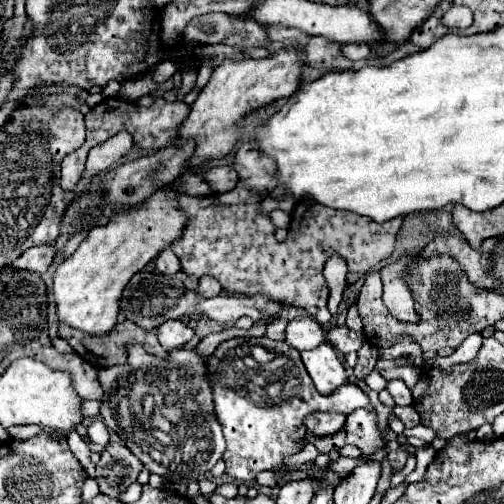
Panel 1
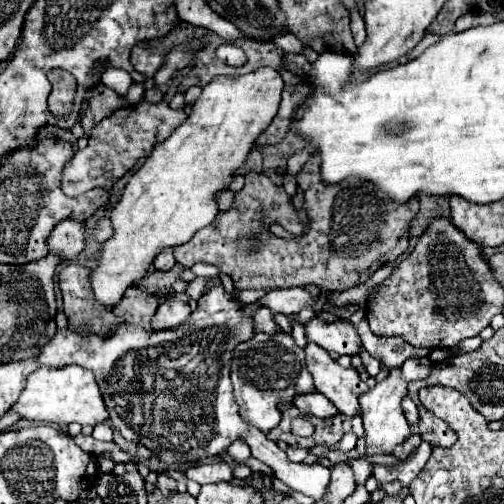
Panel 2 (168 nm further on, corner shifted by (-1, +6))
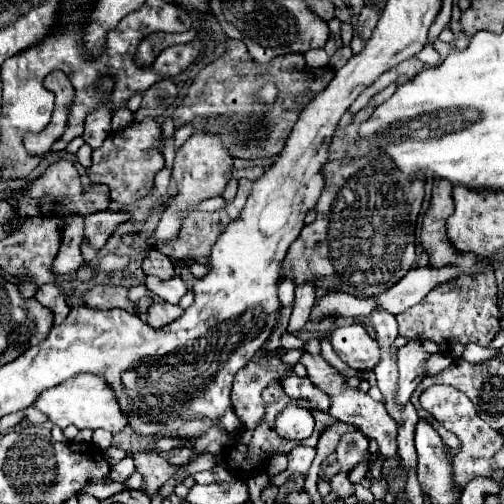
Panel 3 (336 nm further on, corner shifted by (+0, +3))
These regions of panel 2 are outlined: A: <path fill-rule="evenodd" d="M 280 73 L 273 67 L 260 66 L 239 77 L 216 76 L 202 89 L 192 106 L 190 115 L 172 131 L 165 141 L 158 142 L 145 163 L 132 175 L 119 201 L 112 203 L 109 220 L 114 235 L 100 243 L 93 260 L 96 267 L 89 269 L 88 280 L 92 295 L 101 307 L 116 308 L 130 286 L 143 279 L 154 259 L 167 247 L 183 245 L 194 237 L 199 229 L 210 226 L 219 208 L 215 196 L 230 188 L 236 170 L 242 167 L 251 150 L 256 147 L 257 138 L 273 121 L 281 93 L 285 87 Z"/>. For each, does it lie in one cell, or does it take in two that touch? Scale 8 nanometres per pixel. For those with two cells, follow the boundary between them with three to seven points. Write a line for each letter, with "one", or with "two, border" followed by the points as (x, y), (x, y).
A: one

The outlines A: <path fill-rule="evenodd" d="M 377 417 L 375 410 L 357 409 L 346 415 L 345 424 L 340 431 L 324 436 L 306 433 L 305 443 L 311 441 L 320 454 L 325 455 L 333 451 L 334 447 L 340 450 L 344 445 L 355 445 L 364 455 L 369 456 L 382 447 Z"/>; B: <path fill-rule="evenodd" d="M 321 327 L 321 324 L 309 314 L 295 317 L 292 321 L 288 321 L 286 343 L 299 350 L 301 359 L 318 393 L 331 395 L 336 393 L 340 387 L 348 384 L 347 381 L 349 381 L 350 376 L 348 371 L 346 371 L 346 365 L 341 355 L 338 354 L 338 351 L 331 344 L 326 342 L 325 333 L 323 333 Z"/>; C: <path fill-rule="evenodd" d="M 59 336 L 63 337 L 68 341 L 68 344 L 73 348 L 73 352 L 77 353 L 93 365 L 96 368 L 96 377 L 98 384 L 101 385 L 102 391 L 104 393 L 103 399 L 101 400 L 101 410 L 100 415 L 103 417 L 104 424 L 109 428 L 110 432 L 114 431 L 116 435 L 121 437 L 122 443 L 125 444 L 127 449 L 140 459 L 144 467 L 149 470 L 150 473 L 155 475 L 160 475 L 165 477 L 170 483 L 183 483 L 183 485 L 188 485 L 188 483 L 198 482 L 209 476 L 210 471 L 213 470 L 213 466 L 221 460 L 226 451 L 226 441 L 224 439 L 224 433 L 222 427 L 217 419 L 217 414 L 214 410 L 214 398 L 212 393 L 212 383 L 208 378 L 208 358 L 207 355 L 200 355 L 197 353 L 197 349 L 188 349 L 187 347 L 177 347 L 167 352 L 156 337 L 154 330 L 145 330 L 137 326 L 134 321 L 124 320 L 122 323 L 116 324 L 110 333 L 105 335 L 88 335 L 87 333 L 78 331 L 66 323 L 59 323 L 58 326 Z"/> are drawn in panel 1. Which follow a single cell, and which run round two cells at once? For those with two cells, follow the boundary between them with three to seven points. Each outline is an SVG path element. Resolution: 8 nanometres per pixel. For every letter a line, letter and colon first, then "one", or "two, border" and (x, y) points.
A: one
B: two, border (326, 342), (322, 342), (316, 347), (299, 351)
C: two, border (168, 352), (163, 357), (151, 354), (130, 339), (124, 345), (124, 361), (96, 368)

